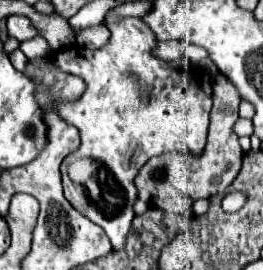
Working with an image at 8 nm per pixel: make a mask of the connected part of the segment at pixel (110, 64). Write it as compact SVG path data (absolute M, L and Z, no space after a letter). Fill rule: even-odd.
M125 18L111 28L111 38L103 48L89 50L83 46L73 46L67 50L59 50L53 56L55 68L79 76L85 82L85 92L77 100L61 98L51 100L51 106L57 110L57 114L69 124L73 124L81 134L79 150L75 150L61 164L65 198L77 212L81 212L83 216L87 216L91 222L99 224L105 230L113 250L125 248L125 240L135 218L133 204L137 200L137 188L133 180L139 174L139 168L143 168L149 158L161 156L165 152L189 150L193 156L199 156L207 142L207 126L211 112L211 76L199 66L185 68L185 64L181 62L163 62L155 58L151 54L155 42L157 40L153 40L153 32L149 32L149 28L145 28L145 24L141 24L139 18ZM143 88L147 88L149 94L155 94L155 98L149 104L139 102L137 96L131 98L131 94L141 94ZM83 158L89 158L95 164L95 174L91 174L85 184L75 184L69 178L69 166Z

